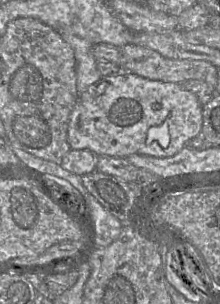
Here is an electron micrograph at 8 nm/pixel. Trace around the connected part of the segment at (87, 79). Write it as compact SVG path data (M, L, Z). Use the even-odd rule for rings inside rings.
M61 33L64 40L71 46L76 59L76 88L78 97L87 88L99 81L102 76L97 70L97 60L92 54L93 44L70 33Z

